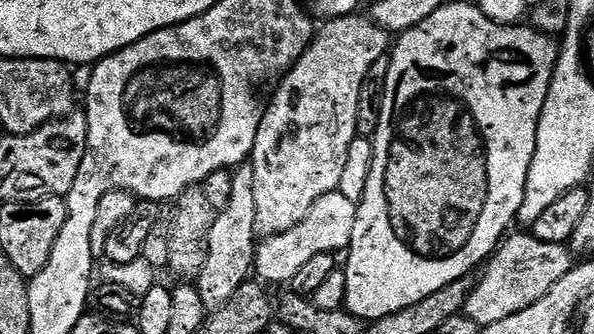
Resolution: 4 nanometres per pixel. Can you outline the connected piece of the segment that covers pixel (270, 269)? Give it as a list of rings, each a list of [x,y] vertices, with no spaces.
[[[338,191],[324,194],[324,198],[316,198],[316,206],[312,206],[306,217],[296,226],[292,226],[292,230],[267,236],[257,245],[254,253],[254,272],[257,279],[267,285],[286,286],[292,278],[296,278],[296,274],[308,261],[316,258],[316,254],[345,253],[352,242],[352,229],[356,226],[357,217],[357,204],[348,202],[348,198],[344,198],[344,194]]]

